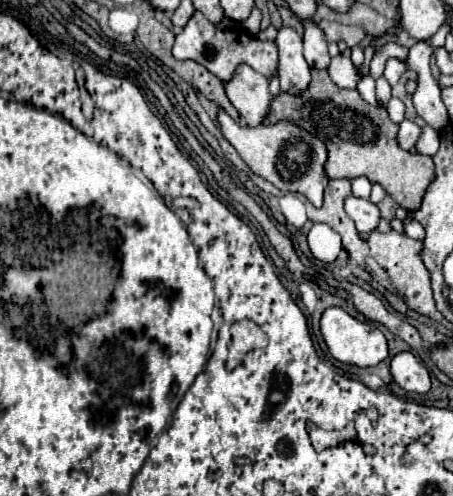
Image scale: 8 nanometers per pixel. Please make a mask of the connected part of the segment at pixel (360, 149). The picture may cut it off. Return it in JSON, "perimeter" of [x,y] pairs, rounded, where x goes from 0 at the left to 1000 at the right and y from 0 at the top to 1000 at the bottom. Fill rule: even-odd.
{"perimeter":[[[689,137],[689,165],[680,181],[662,194],[640,194],[623,185],[605,198],[596,230],[583,250],[605,250],[614,242],[645,242],[658,254],[693,266],[724,298],[720,351],[728,359],[790,359],[808,355],[817,367],[843,371],[843,379],[901,423],[927,419],[927,403],[958,355],[958,327],[949,315],[914,315],[879,294],[879,250],[857,238],[848,214],[817,214],[795,198],[786,181],[746,177],[720,141]],[[693,210],[693,246],[689,246]]]}

